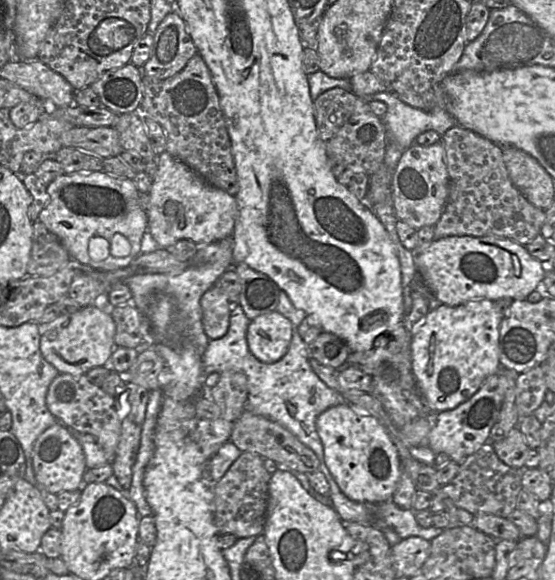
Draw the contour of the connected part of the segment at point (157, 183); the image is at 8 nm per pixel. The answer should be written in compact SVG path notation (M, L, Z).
M167 151L158 155L158 170L153 178L148 195L150 200L146 210L148 217L147 231L159 248L171 249L176 242L182 239L192 240L199 246L206 245L230 238L234 232L237 220L236 198L207 183L187 164L176 159Z

